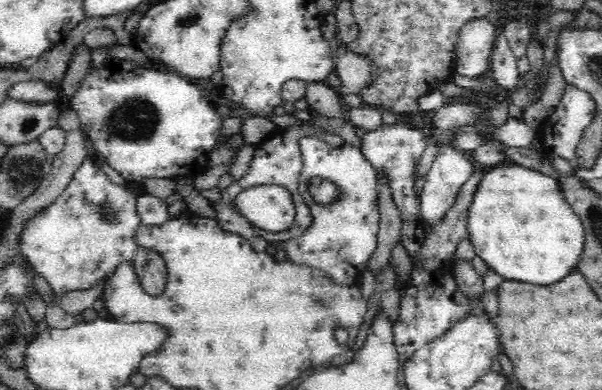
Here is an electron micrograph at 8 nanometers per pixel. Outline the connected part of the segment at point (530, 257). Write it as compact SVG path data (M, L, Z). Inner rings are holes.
M514 163L483 173L468 212L472 249L488 268L519 283L556 284L578 266L585 232L556 179Z

